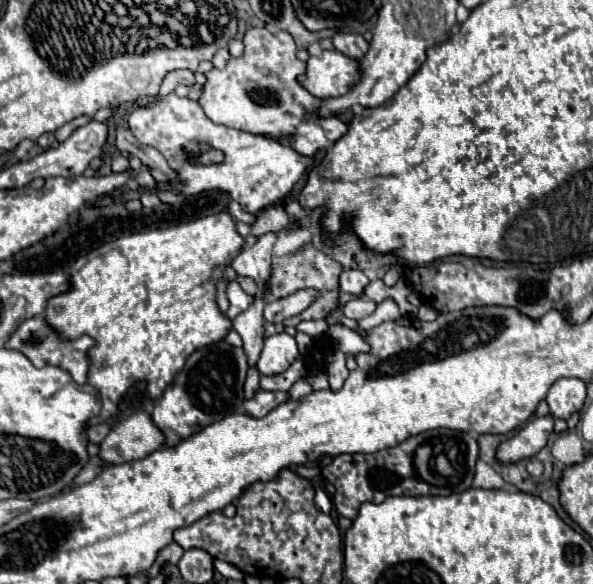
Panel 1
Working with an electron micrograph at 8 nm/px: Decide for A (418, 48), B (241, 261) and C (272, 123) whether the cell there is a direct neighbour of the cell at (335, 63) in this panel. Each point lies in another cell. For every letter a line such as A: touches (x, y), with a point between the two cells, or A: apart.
A: touches (352, 86)
B: apart
C: touches (306, 87)

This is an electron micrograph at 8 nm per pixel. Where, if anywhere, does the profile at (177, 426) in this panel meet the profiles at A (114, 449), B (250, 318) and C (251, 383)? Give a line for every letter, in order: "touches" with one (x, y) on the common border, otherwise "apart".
A: touches (156, 426)
B: touches (246, 356)
C: touches (244, 382)

